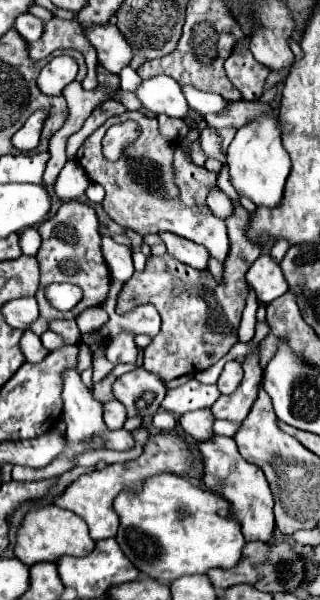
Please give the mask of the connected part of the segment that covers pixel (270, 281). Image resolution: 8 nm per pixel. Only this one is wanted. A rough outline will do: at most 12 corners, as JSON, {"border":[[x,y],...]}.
{"border":[[266,253],[246,281],[264,305],[288,291],[280,265]]}

